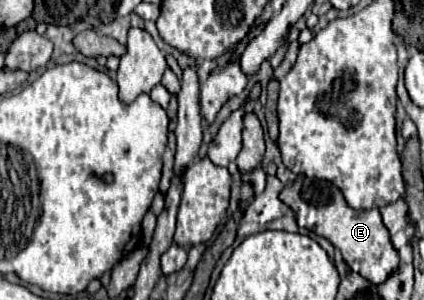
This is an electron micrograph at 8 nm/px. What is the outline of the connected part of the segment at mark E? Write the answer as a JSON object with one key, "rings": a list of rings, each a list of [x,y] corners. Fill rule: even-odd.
{"rings":[[[304,177],[302,181],[294,181],[292,185],[284,187],[280,193],[280,201],[286,203],[294,213],[298,225],[310,229],[324,239],[328,239],[340,253],[346,265],[366,277],[372,283],[384,283],[386,277],[398,267],[398,253],[390,243],[390,235],[382,223],[380,211],[370,209],[370,211],[356,211],[348,207],[344,201],[342,193],[338,187],[334,187],[328,181],[320,179],[308,179]]]}

